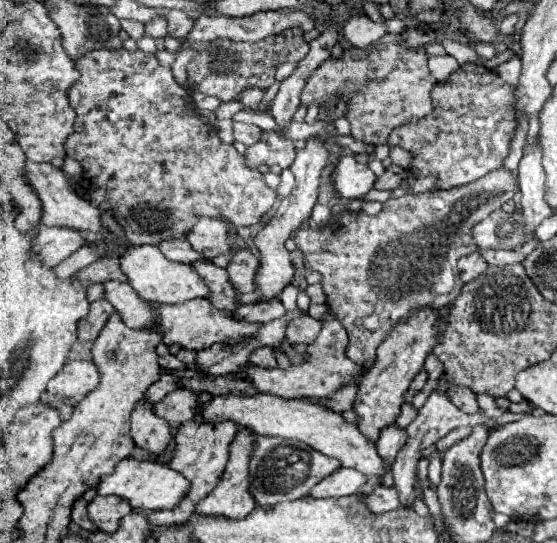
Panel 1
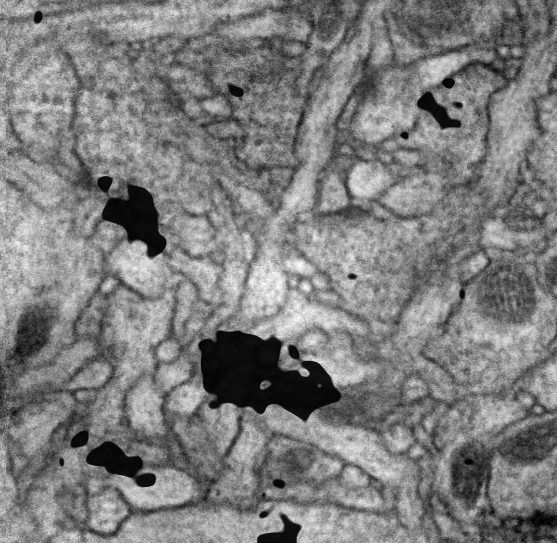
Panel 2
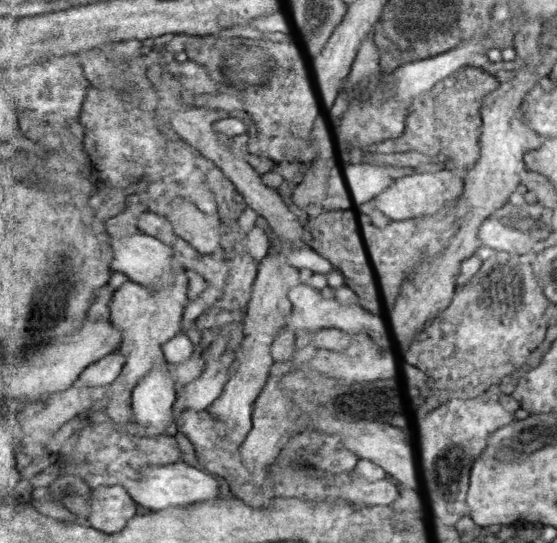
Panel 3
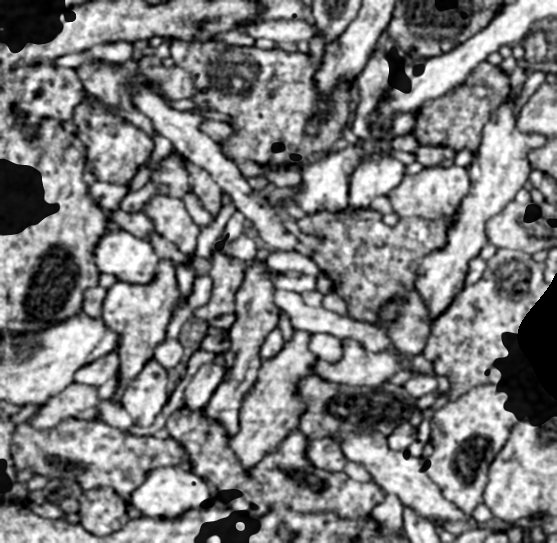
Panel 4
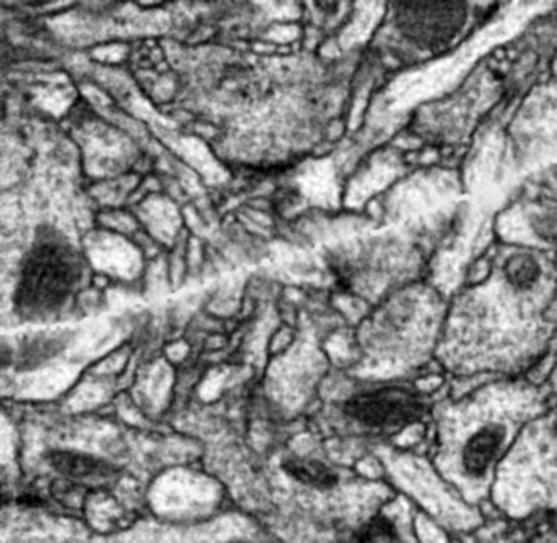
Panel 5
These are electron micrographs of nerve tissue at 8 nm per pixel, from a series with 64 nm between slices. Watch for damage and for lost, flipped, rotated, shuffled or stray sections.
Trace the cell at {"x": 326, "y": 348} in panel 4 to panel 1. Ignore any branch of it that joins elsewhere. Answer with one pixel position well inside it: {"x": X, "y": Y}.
{"x": 305, "y": 331}

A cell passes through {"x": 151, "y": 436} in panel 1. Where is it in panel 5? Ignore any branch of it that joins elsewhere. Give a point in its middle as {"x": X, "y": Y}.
{"x": 155, "y": 378}

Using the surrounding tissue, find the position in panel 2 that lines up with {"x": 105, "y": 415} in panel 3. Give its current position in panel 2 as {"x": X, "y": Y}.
{"x": 98, "y": 417}

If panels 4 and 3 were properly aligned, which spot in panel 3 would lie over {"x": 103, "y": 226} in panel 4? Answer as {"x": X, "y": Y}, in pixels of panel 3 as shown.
{"x": 112, "y": 223}

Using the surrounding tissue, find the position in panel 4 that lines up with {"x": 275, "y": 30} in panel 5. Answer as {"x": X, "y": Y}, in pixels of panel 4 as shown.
{"x": 283, "y": 28}

